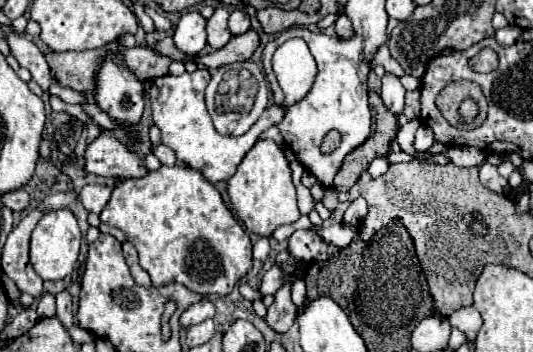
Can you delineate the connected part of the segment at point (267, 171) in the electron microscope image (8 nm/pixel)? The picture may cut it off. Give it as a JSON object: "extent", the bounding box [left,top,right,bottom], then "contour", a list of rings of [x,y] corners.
{"extent":[228,140,300,236],"contour":[[[258,140],[252,146],[252,150],[240,162],[236,174],[228,180],[228,196],[232,210],[244,222],[244,226],[258,236],[272,236],[278,226],[294,224],[300,218],[292,172],[288,160],[274,140]]]}

